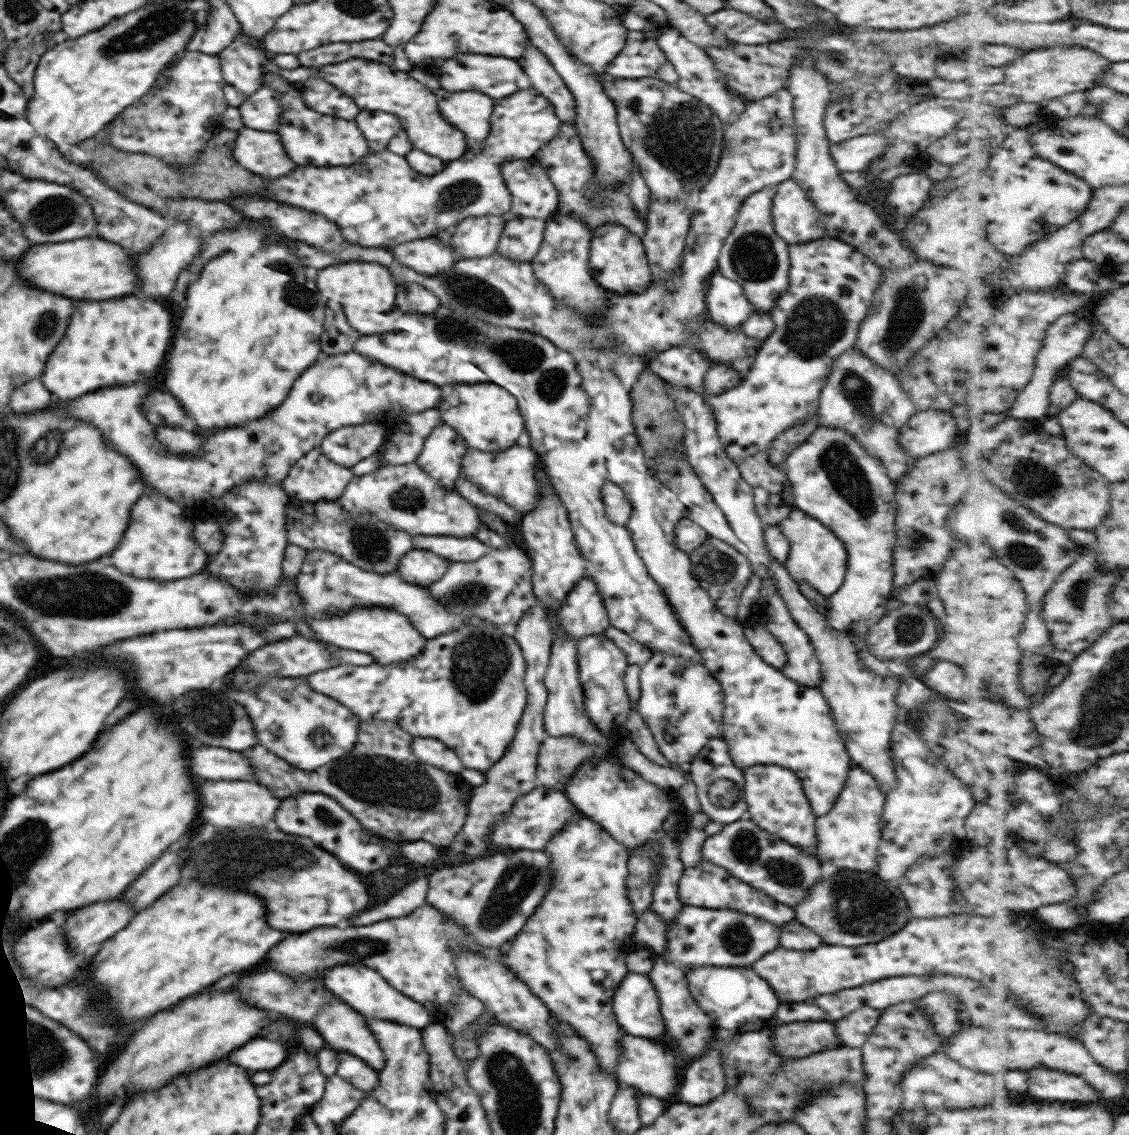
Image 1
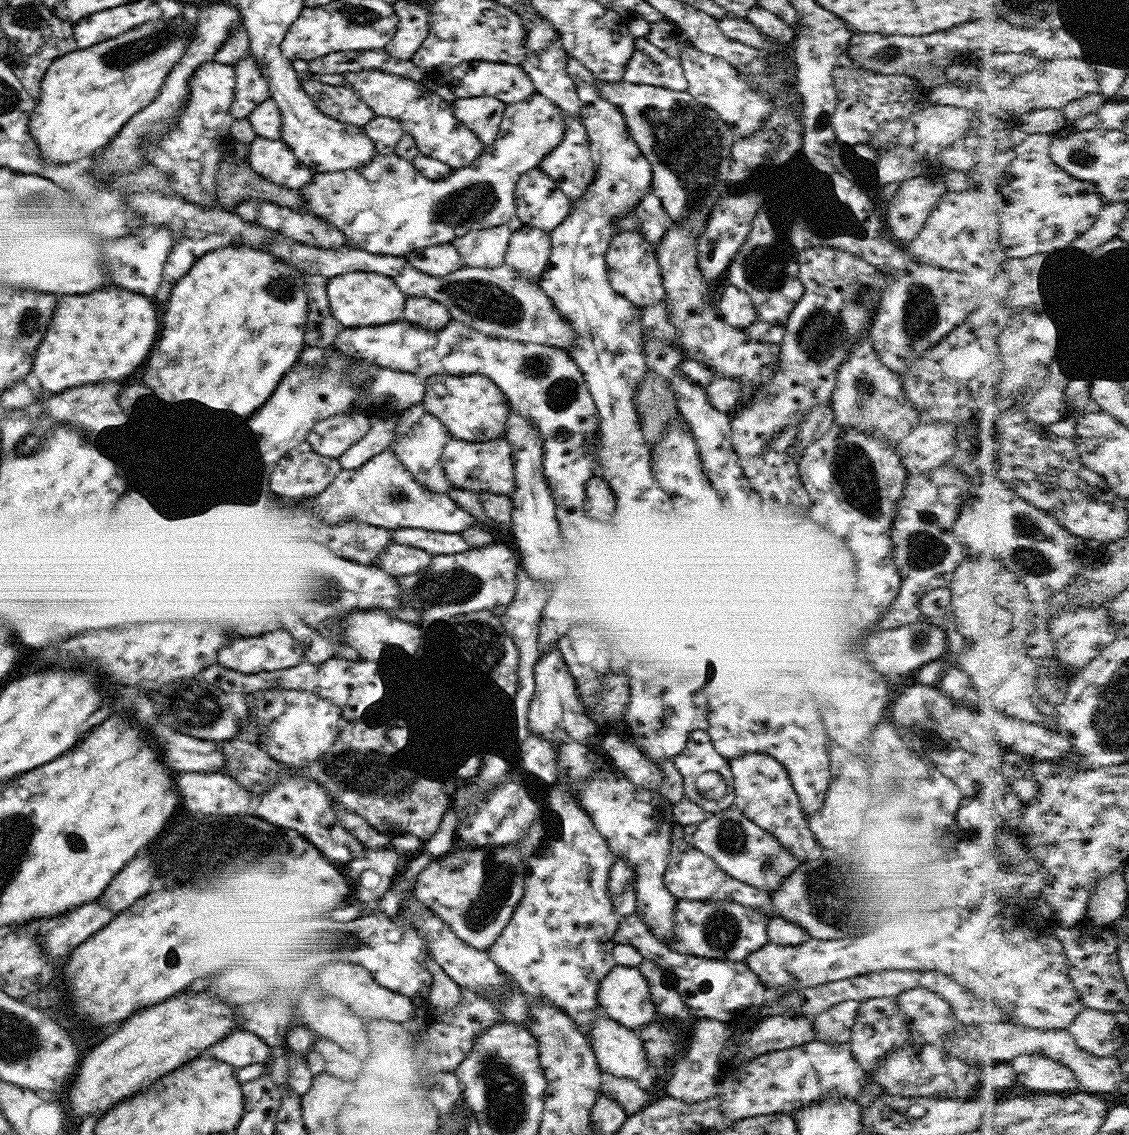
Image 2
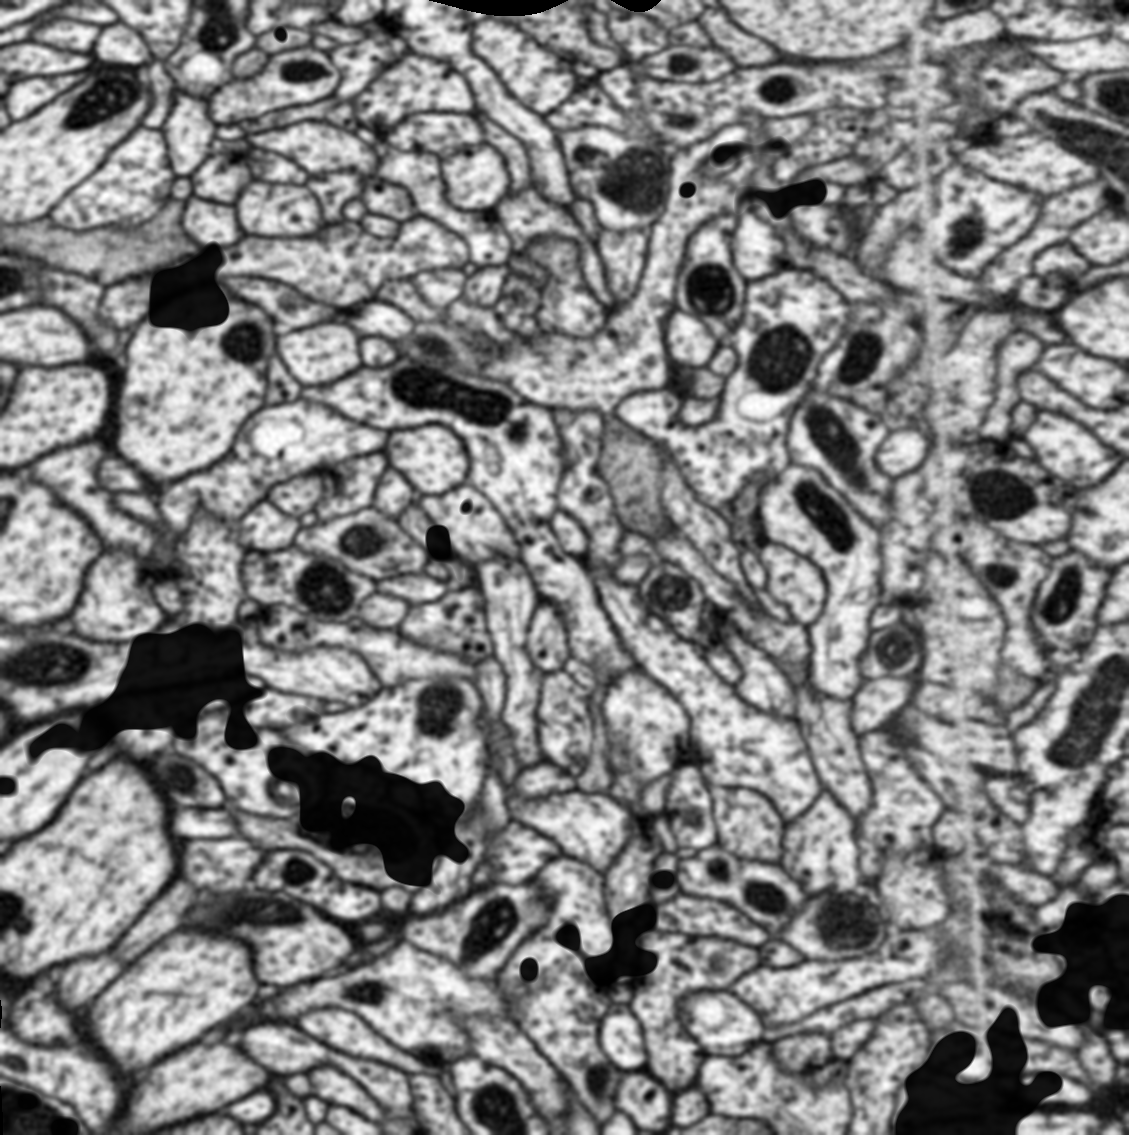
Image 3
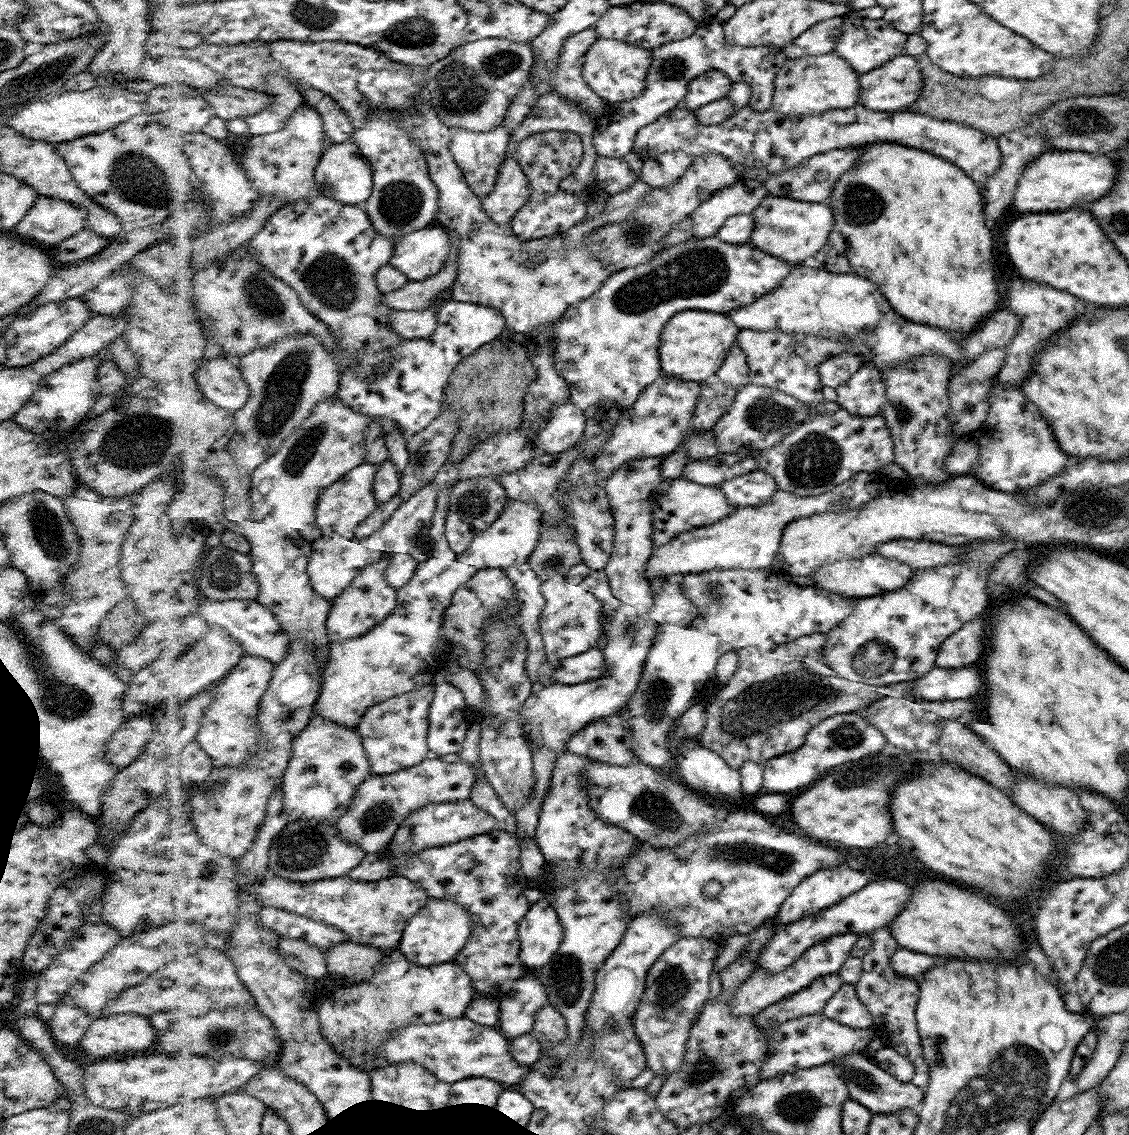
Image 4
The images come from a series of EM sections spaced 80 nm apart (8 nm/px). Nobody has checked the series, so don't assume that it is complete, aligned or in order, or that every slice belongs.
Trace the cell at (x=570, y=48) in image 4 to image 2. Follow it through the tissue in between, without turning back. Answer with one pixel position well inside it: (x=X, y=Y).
(x=547, y=65)

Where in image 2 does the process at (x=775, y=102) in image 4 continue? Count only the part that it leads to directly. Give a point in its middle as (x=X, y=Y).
(x=323, y=145)

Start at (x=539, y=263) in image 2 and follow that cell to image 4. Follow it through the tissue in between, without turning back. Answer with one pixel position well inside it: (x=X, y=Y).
(x=614, y=176)

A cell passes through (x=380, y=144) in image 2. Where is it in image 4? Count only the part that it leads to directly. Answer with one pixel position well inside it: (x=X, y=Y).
(x=674, y=64)

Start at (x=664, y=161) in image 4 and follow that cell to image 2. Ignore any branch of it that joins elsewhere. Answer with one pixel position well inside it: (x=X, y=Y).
(x=489, y=248)

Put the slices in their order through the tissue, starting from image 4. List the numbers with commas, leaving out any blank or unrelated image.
4, 3, 1, 2

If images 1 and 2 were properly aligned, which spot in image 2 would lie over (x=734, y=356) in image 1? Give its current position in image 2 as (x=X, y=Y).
(x=746, y=364)

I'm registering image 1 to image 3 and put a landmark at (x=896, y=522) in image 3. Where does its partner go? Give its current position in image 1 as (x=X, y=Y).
(x=923, y=496)

